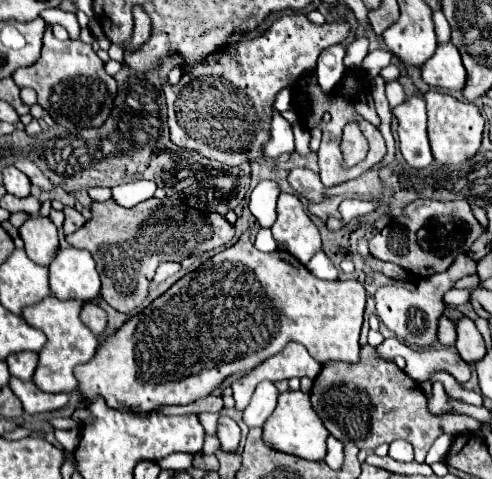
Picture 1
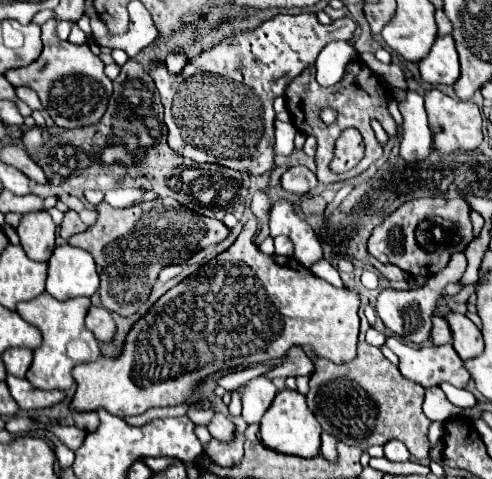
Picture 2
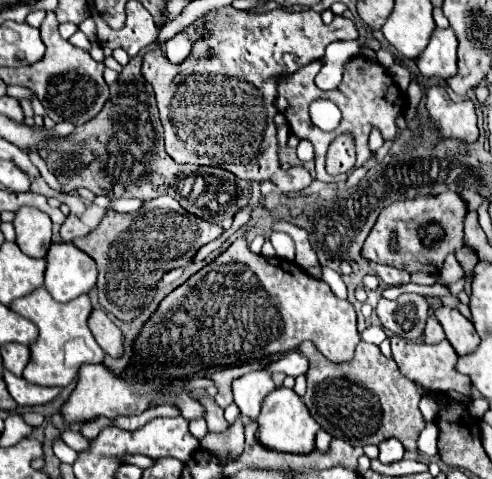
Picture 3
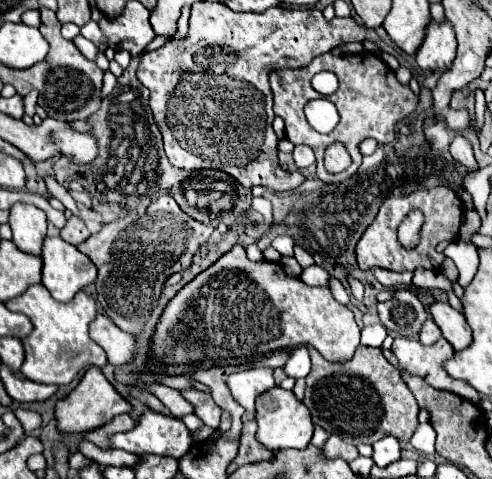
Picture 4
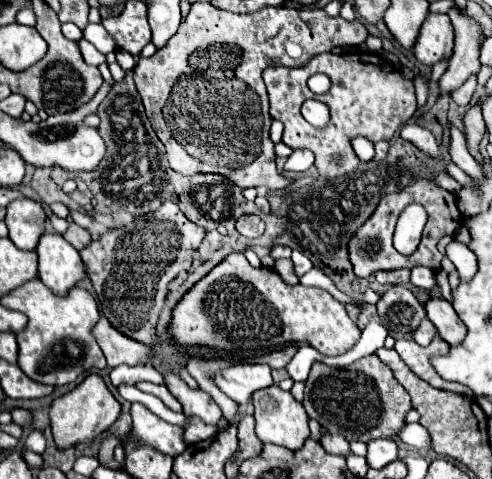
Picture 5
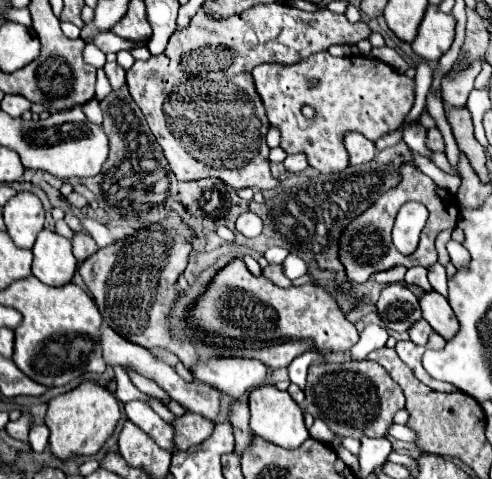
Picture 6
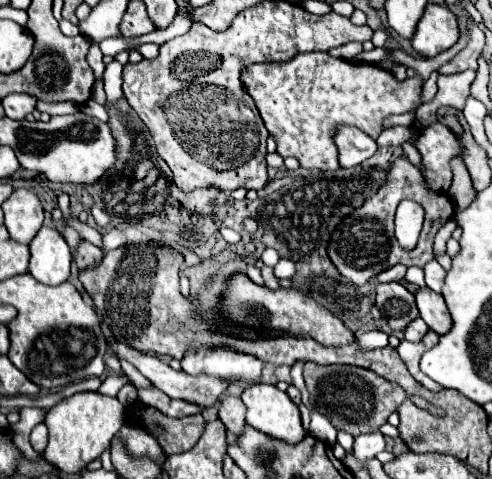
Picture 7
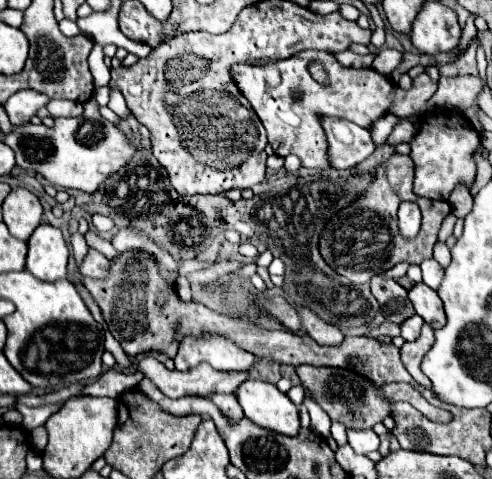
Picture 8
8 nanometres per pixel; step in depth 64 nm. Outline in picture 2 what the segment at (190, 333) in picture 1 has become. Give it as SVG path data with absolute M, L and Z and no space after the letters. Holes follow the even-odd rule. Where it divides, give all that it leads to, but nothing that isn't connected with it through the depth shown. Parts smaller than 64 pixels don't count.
M246 222L244 230L228 250L168 290L150 308L150 312L134 324L120 358L100 356L96 362L74 368L74 380L78 388L70 402L70 410L96 412L96 408L102 408L114 416L134 416L156 406L184 404L192 400L196 386L208 374L282 358L292 346L310 344L316 356L328 358L336 364L354 360L360 326L358 306L360 298L354 292L346 288L334 288L326 280L314 276L302 264L296 266L290 258L284 260L284 264L278 264L278 258L274 260L274 256L262 254L254 246L252 226Z

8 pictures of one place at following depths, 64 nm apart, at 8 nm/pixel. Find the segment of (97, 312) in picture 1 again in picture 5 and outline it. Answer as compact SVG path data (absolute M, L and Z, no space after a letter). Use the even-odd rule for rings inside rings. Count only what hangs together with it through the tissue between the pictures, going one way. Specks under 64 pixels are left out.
M104 316L98 320L94 328L94 336L110 368L116 368L120 364L128 364L128 366L148 364L148 346L122 336L116 328L112 328L108 320L104 320Z

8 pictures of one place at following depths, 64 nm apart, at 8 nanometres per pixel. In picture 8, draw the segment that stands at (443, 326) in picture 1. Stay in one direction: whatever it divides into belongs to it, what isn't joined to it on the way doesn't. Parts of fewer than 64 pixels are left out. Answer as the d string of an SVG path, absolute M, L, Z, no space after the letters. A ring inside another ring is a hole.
M414 314L414 316L410 316L408 320L404 320L404 324L400 324L400 336L404 338L404 340L416 340L416 336L420 334L420 326L424 324L424 320L418 316L418 314Z

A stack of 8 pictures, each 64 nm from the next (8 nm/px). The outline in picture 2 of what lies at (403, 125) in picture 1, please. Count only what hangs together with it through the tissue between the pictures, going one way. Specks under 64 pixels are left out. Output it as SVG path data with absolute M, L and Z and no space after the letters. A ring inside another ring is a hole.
M408 90L406 100L400 102L400 112L404 116L402 124L402 142L400 142L400 156L406 162L420 162L430 152L430 128L426 122L426 110L424 110L424 98Z

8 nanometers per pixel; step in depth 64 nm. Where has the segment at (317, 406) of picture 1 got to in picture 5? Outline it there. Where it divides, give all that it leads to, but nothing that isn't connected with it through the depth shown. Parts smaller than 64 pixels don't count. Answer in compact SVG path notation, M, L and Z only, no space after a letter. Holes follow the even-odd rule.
M374 354L356 360L346 368L330 368L326 364L316 362L306 380L306 396L302 404L308 416L318 420L330 434L340 434L346 440L360 442L368 442L372 438L392 438L394 432L398 432L404 426L404 414L412 408L408 392L404 392L404 386L400 386L400 382L392 376L392 370L388 370L388 366L380 362Z

